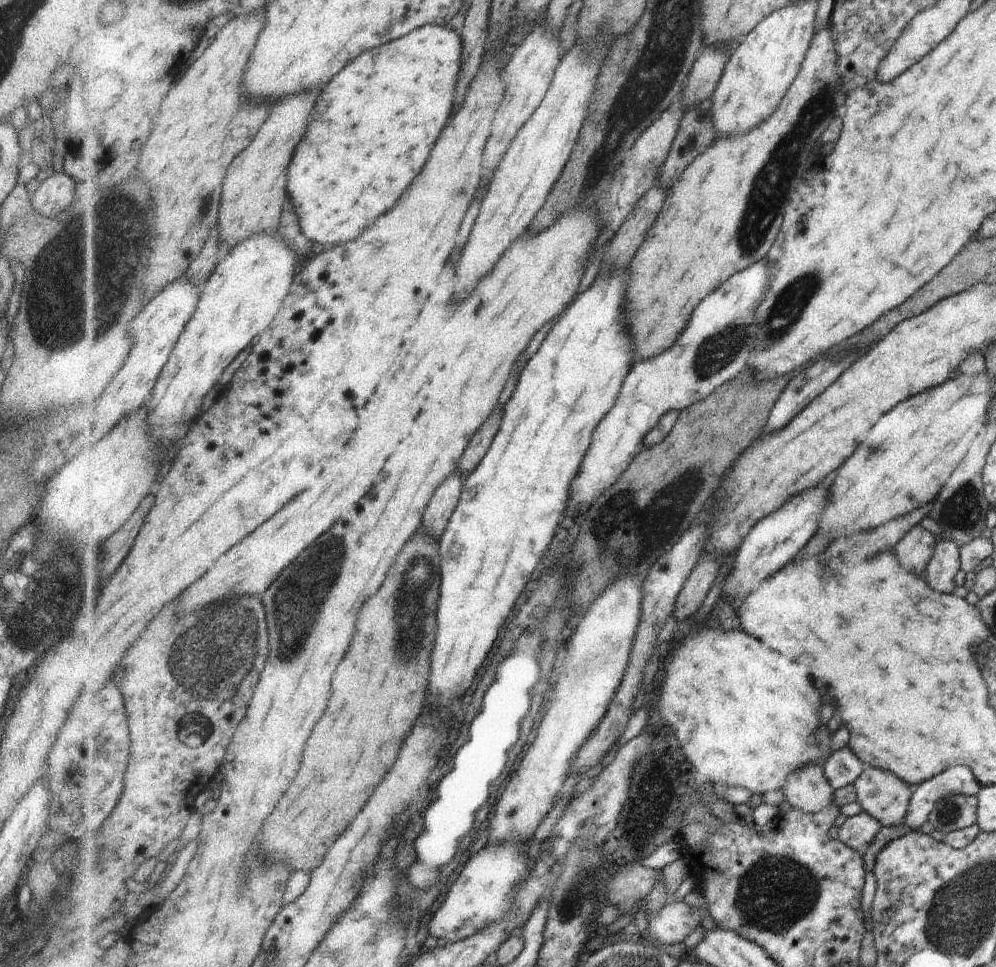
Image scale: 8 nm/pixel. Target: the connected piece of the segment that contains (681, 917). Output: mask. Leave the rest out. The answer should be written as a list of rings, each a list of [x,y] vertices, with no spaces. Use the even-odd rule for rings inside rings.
[[[669,901],[656,915],[647,916],[648,933],[659,945],[681,944],[701,924],[701,908],[692,907],[684,901]]]

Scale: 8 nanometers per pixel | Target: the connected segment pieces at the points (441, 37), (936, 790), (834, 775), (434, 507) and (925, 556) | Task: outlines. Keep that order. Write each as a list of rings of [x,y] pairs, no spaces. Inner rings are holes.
[[[431,24],[423,26],[388,44],[379,46],[373,50],[363,52],[355,62],[351,62],[340,74],[337,74],[329,84],[325,86],[317,108],[313,112],[313,120],[309,122],[309,130],[305,134],[305,138],[299,142],[291,166],[289,166],[289,182],[287,191],[290,195],[290,201],[294,207],[299,220],[301,220],[302,232],[313,242],[320,243],[325,246],[335,246],[348,241],[359,238],[363,232],[379,218],[386,214],[395,204],[399,202],[399,198],[407,191],[407,188],[422,174],[426,163],[430,161],[431,152],[435,149],[435,144],[439,140],[439,136],[450,122],[453,115],[453,106],[455,104],[455,90],[457,90],[457,82],[463,70],[463,38],[460,31],[451,30],[445,26]]]
[[[957,764],[953,768],[943,770],[927,781],[912,788],[908,812],[903,818],[901,826],[920,829],[927,820],[927,813],[933,802],[943,798],[945,794],[963,794],[974,796],[979,790],[980,784],[975,780],[971,770],[963,764]]]
[[[848,746],[833,752],[824,764],[824,773],[835,790],[851,786],[863,774],[864,763]]]
[[[458,470],[451,475],[434,494],[426,513],[422,520],[422,526],[428,534],[437,541],[445,532],[457,505],[459,504],[464,482],[467,477],[463,477]]]
[[[917,524],[909,528],[899,542],[892,549],[899,566],[903,566],[907,571],[911,570],[913,574],[922,575],[930,562],[933,553],[935,540],[933,536]]]

